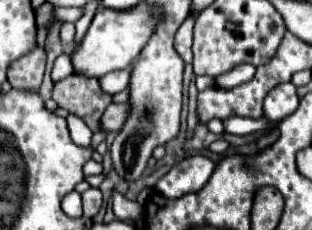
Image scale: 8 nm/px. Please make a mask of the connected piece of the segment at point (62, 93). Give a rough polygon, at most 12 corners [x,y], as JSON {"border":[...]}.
{"border":[[80,74],[56,82],[60,108],[100,132],[112,96],[96,78]]}

